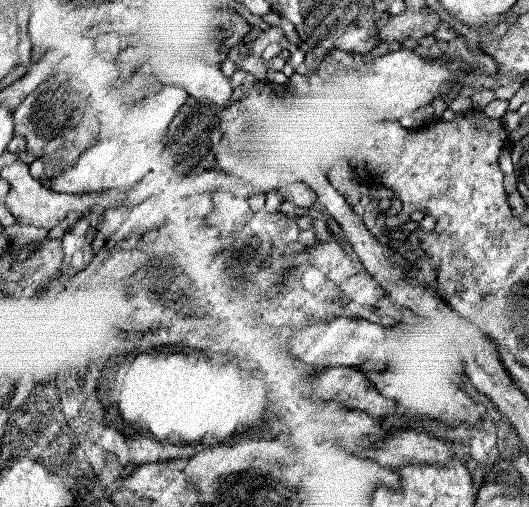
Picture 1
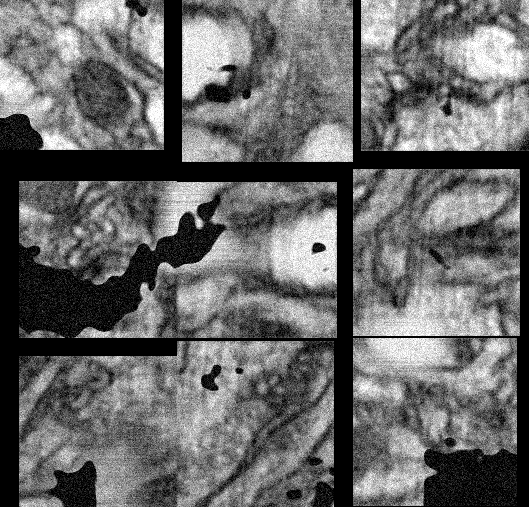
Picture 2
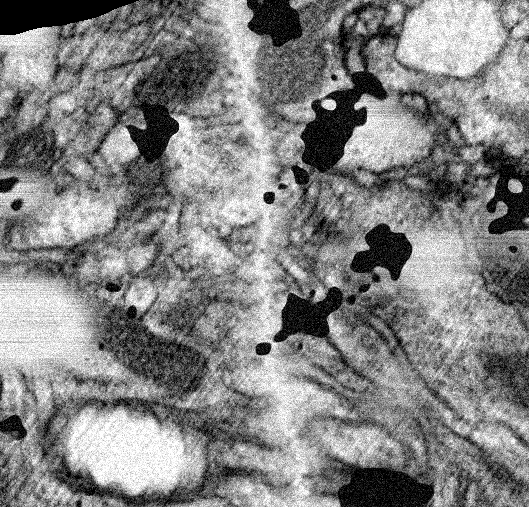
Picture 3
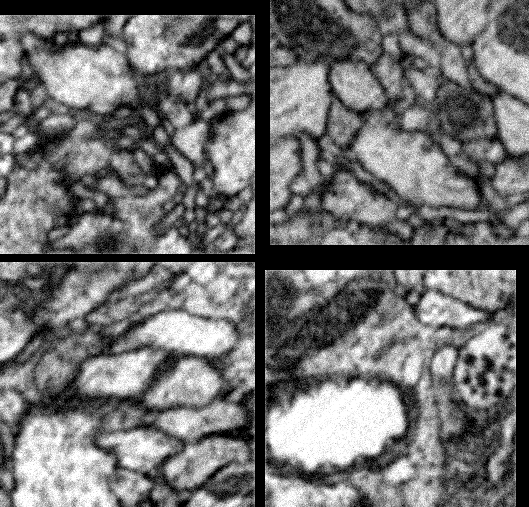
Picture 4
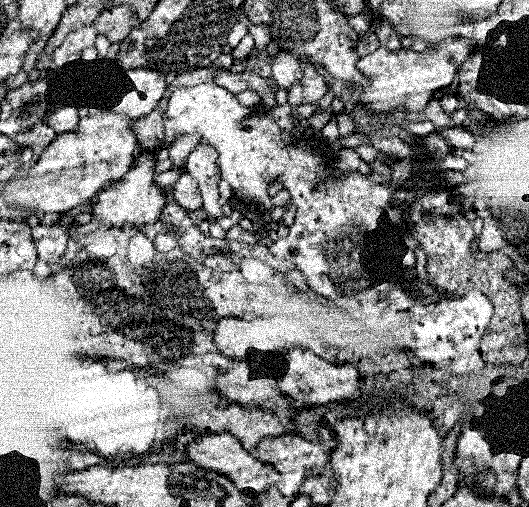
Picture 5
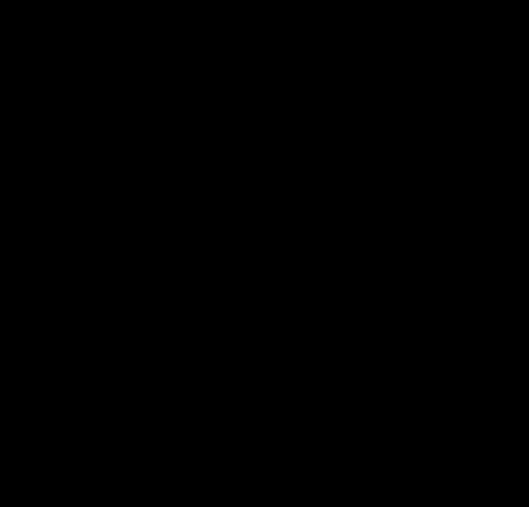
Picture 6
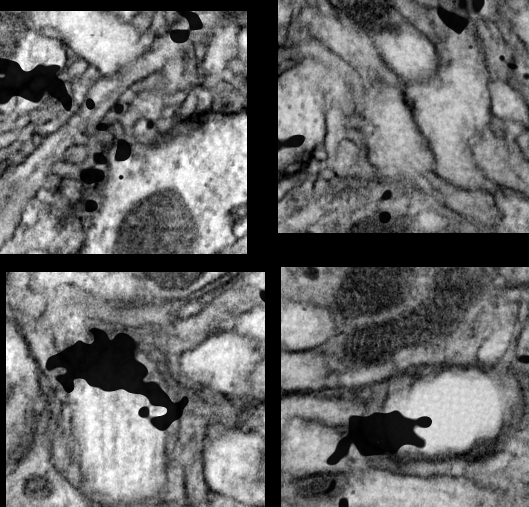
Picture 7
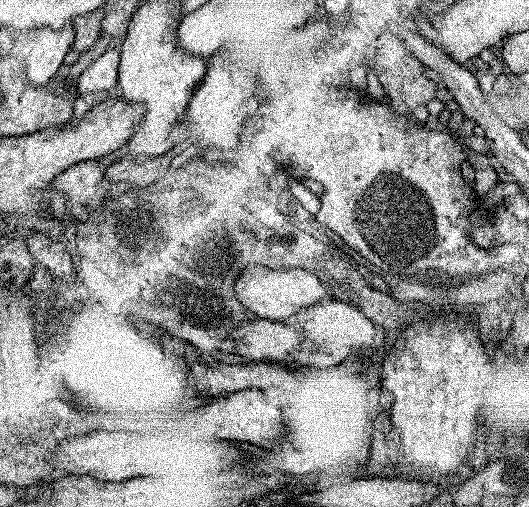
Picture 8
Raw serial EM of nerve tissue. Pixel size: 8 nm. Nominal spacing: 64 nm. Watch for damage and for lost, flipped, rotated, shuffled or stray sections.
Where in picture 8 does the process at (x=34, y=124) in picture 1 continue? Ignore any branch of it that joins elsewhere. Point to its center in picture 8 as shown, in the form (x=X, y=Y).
(x=87, y=26)

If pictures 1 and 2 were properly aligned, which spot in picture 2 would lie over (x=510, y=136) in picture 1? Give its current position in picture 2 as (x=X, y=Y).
(x=383, y=109)

